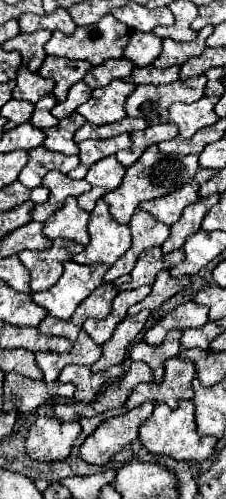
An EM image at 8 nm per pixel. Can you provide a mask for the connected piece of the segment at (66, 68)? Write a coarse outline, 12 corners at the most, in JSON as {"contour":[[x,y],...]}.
{"contour":[[46,57],[42,77],[56,81],[54,95],[64,101],[68,89],[92,65],[62,57]]}

